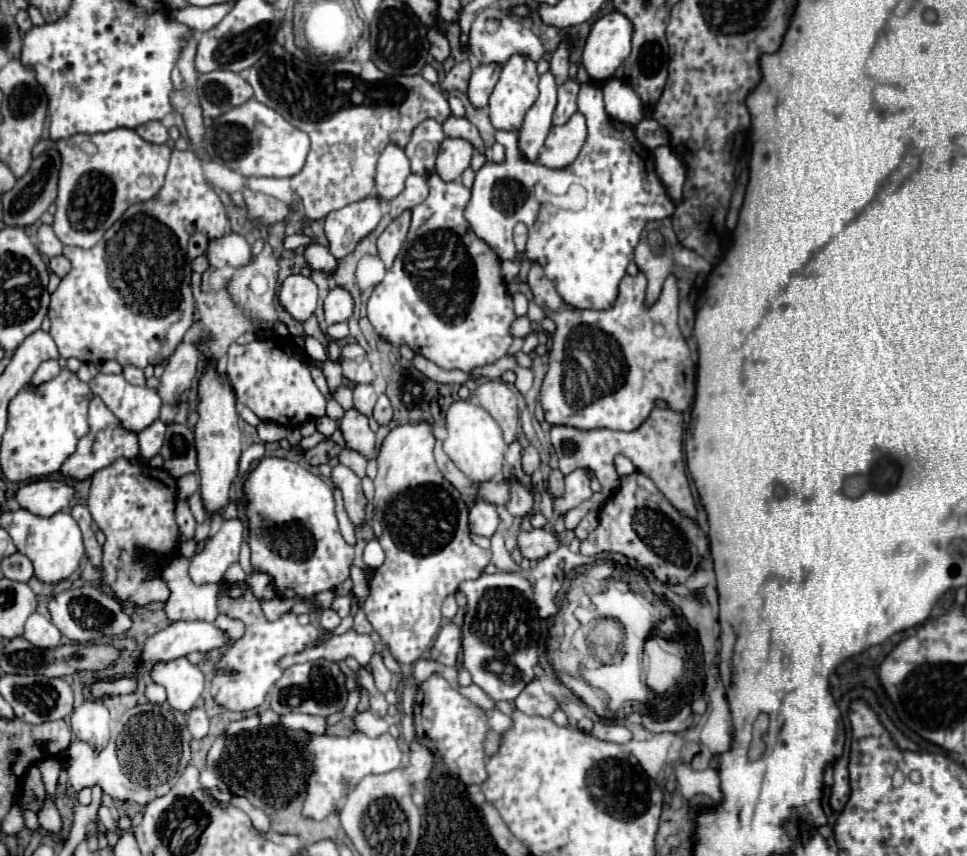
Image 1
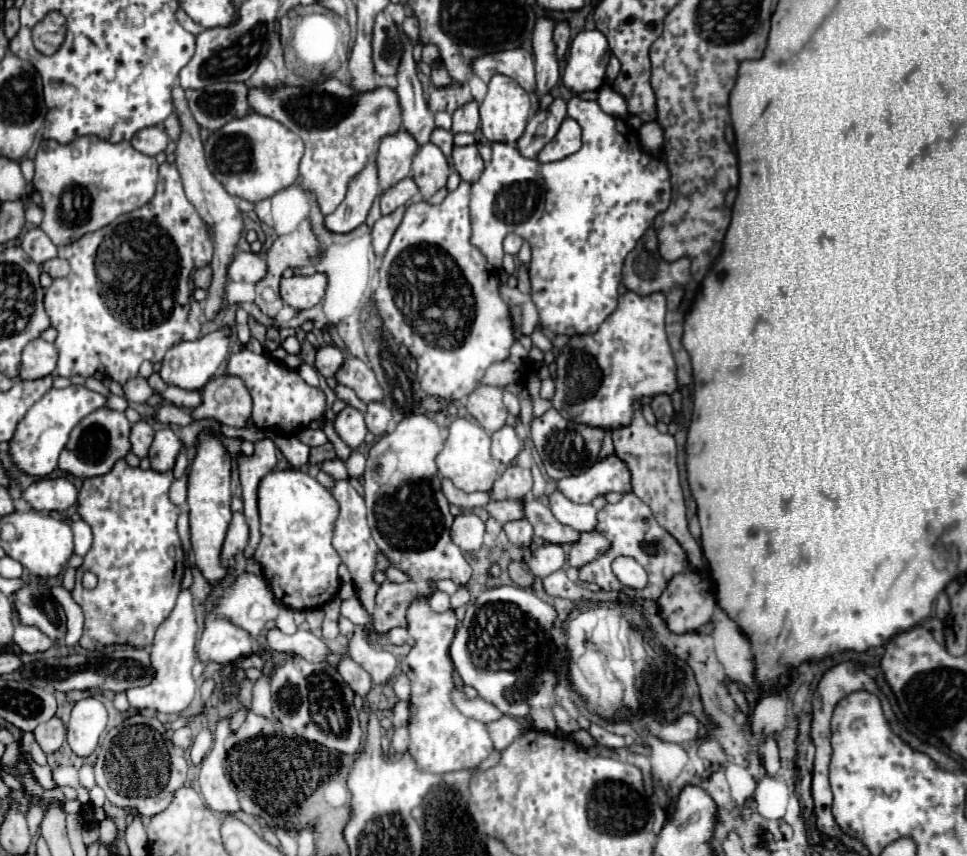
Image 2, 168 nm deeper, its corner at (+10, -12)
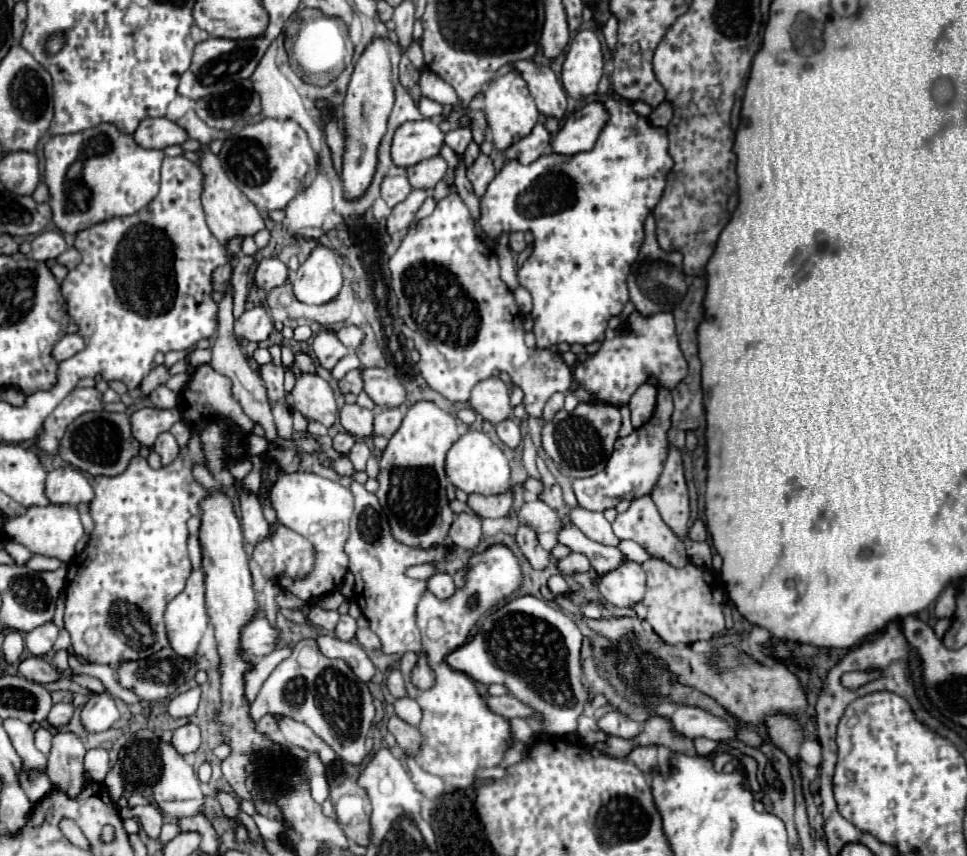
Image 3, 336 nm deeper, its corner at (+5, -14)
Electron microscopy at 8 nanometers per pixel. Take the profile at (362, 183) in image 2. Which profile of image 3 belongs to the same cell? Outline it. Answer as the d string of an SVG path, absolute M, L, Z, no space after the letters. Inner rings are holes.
M375 38L363 56L359 58L355 72L351 76L351 84L343 102L343 116L341 124L343 130L347 132L347 148L343 148L343 168L341 168L341 178L345 184L345 196L347 198L359 198L373 174L375 174L375 164L377 164L377 148L379 142L387 130L387 118L393 108L393 86L391 86L391 64L389 64L389 52L387 44L381 38Z

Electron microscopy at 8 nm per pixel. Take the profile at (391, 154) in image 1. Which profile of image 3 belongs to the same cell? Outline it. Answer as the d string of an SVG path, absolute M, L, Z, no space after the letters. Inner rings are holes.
M433 120L405 122L397 128L391 146L391 158L397 166L413 166L425 158L439 156L445 134Z

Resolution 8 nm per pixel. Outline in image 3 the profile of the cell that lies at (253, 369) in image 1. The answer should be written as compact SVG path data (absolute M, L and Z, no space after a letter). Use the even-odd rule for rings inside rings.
M317 374L299 376L293 392L287 394L287 402L291 408L297 408L307 420L317 420L327 428L337 420L333 390Z

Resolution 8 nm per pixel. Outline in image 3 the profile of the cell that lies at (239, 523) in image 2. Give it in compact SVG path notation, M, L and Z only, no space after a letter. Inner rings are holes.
M235 480L235 486L239 490L239 502L241 502L241 528L243 536L249 544L259 544L269 536L269 522L263 516L263 506L257 494L251 494L243 488L241 480Z

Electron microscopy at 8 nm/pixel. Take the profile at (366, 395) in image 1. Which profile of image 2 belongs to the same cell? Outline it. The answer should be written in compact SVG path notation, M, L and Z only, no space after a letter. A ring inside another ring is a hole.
M336 386L336 390L334 390L334 394L342 400L342 402L346 402L348 406L354 406L356 410L360 410L360 412L364 412L366 410L366 404L350 390L350 388L346 388L346 386Z

